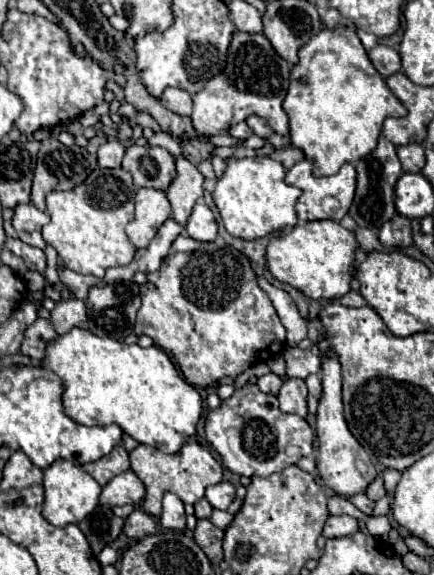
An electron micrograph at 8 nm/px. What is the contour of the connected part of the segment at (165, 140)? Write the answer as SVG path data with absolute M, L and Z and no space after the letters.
M157 132L150 138L142 136L136 141L137 145L144 146L150 144L151 146L160 146L167 149L175 158L182 157L181 148L179 143L173 140L169 134L164 132Z

